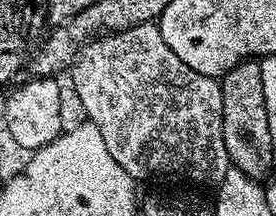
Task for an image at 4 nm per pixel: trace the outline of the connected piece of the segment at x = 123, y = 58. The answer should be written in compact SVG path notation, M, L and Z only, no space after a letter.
M156 24L136 25L90 40L72 66L73 89L88 120L103 135L111 159L134 179L140 177L186 177L197 185L216 187L227 175L230 162L223 143L223 95L218 78L191 71L167 47Z

